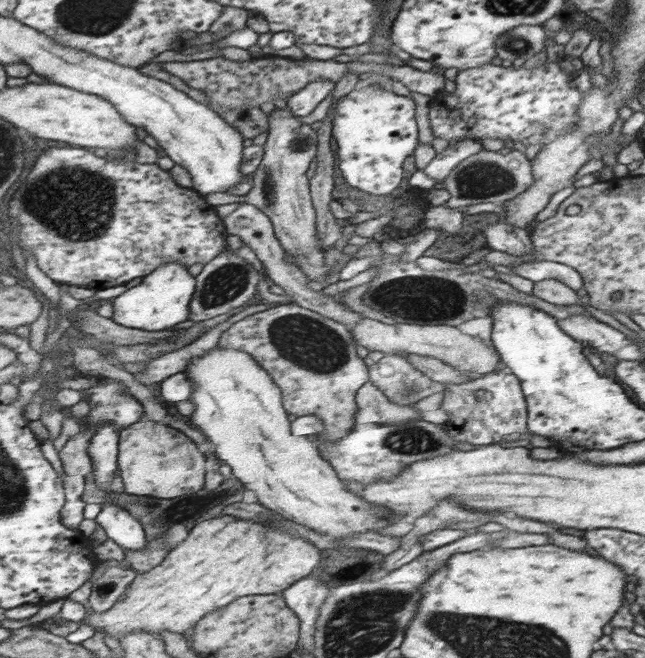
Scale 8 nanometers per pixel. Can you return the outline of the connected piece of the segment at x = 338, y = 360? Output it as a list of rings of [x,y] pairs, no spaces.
[[[291,302],[290,304],[284,304],[282,306],[273,307],[271,309],[266,309],[265,311],[259,309],[258,312],[253,312],[247,314],[239,319],[236,319],[234,326],[229,328],[221,338],[221,347],[226,347],[227,349],[241,350],[251,355],[254,355],[258,362],[261,363],[263,367],[266,367],[270,374],[273,375],[274,380],[283,388],[283,394],[285,395],[285,407],[290,412],[290,414],[296,414],[298,417],[316,415],[324,421],[325,430],[322,433],[316,434],[316,442],[318,446],[320,443],[331,443],[332,441],[340,441],[344,437],[348,436],[356,425],[355,414],[358,410],[356,394],[360,390],[361,386],[369,380],[369,368],[366,366],[364,359],[358,357],[356,353],[356,341],[350,331],[351,327],[347,326],[345,323],[336,322],[332,318],[322,316],[313,310],[307,309],[296,302]]]

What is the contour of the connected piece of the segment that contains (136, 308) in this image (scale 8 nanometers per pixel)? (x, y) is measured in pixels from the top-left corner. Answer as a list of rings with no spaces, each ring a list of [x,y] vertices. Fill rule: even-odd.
[[[170,261],[152,274],[143,277],[141,285],[127,290],[112,300],[113,319],[124,326],[147,331],[165,331],[192,318],[192,302],[197,296],[198,280],[182,261]]]

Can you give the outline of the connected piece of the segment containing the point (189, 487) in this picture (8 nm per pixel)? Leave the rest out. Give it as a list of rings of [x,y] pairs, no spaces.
[[[144,419],[121,433],[121,451],[119,454],[121,477],[126,483],[126,492],[140,496],[158,498],[178,498],[178,496],[192,495],[200,492],[206,486],[208,474],[208,458],[205,449],[202,449],[182,432],[167,424]]]

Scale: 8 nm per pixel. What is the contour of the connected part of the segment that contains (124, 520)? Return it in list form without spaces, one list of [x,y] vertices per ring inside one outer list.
[[[108,501],[96,518],[119,546],[126,549],[142,550],[149,545],[148,531],[129,510],[123,509],[115,502]]]

